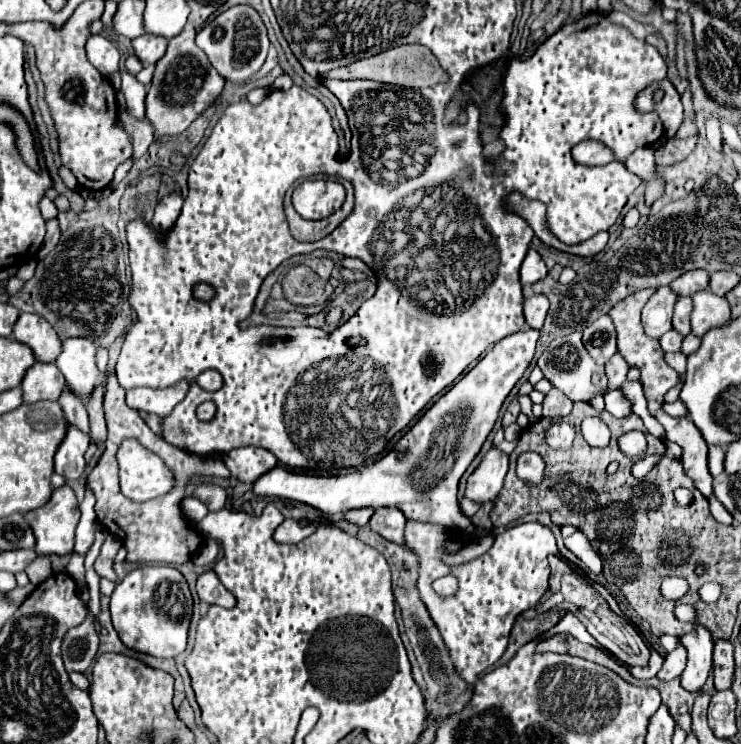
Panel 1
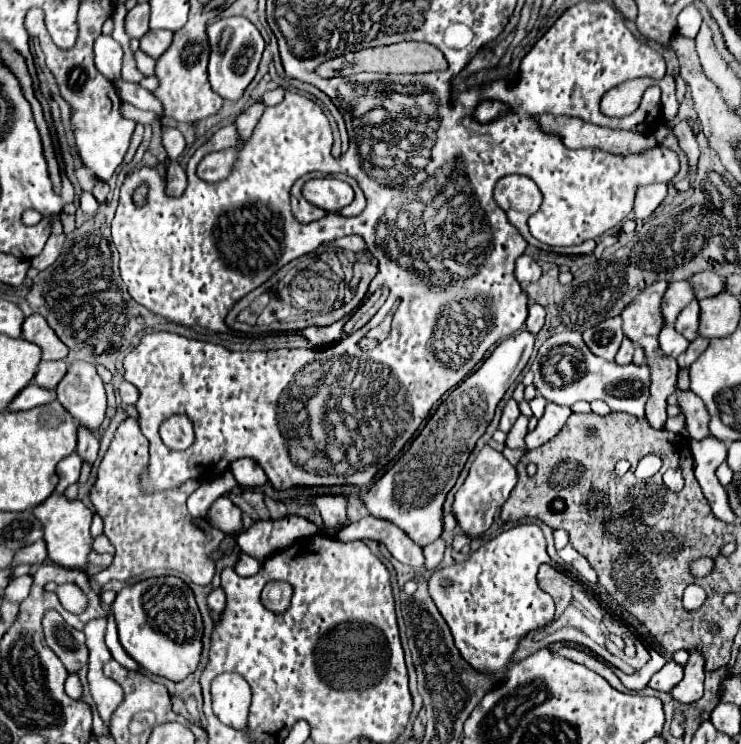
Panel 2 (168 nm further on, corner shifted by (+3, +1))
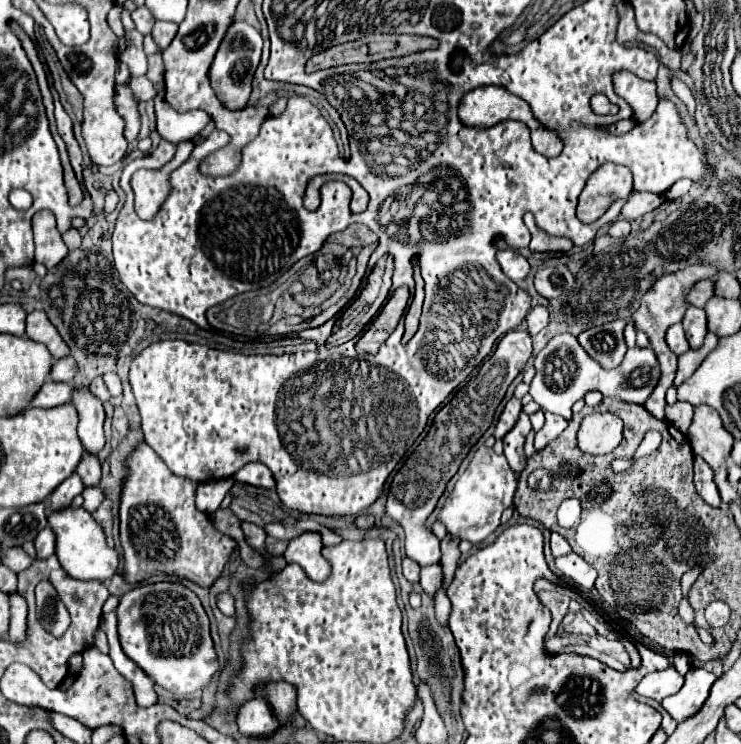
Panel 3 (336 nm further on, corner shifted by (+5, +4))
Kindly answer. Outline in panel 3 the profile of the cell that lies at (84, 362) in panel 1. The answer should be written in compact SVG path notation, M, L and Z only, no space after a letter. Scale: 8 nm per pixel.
M77 388L73 392L71 402L75 404L75 408L79 412L79 440L85 448L85 452L97 456L105 448L103 404L89 390L77 390Z

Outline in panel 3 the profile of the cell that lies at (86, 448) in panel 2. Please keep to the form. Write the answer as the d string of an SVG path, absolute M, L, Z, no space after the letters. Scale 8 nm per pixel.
M83 454L79 466L77 466L77 474L83 482L83 486L99 486L101 482L101 464L97 460L97 456L91 454Z

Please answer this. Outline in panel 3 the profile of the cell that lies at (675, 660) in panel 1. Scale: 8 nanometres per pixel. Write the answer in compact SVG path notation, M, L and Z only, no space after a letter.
M669 666L667 670L647 674L639 682L635 692L641 694L641 696L647 696L647 698L653 698L653 700L661 702L663 698L677 694L681 690L681 686L683 686L683 676L673 666Z

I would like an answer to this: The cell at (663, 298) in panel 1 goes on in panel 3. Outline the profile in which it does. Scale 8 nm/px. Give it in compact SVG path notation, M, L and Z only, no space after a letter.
M711 278L711 280L701 280L701 282L697 282L697 284L693 286L693 290L689 292L689 302L691 302L693 306L697 306L697 308L703 308L703 306L709 302L709 298L715 296L713 286L715 286L715 280L713 280L713 278Z

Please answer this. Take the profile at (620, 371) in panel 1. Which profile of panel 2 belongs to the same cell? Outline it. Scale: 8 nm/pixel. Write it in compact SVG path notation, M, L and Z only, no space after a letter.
M625 337L623 339L623 343L621 343L621 347L619 347L619 351L617 351L617 355L615 355L615 363L619 365L627 365L627 363L631 363L631 359L633 359L633 343Z

